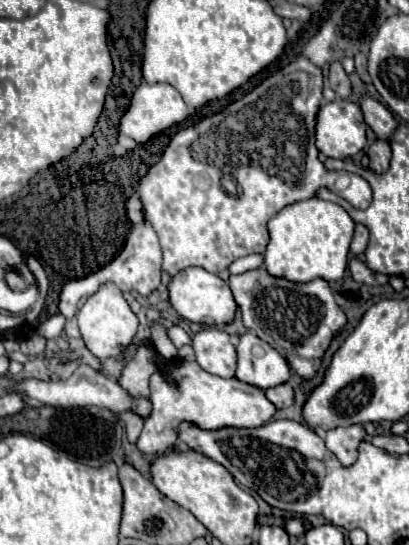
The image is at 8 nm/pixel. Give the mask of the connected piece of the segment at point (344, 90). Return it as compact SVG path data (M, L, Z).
M333 63L333 65L331 65L329 83L331 83L331 89L333 89L341 99L347 99L347 97L351 95L351 81L349 81L347 73L343 71L341 63Z

